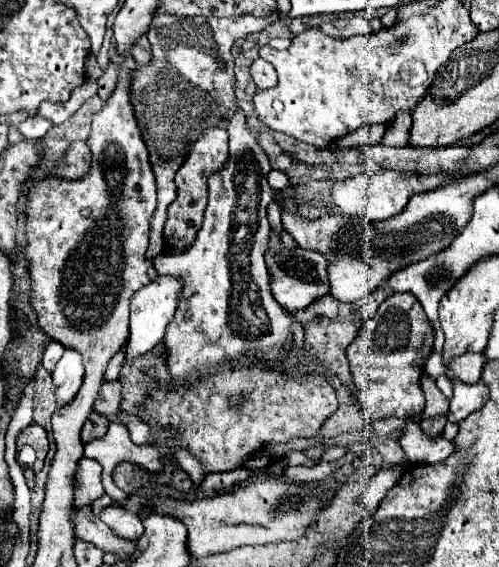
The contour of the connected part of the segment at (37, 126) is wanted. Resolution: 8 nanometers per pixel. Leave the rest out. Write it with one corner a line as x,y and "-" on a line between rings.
33,117
33,119
27,119
19,125
19,131
27,137
27,139
41,139
49,129
53,127
53,123
49,119
43,119
43,117

